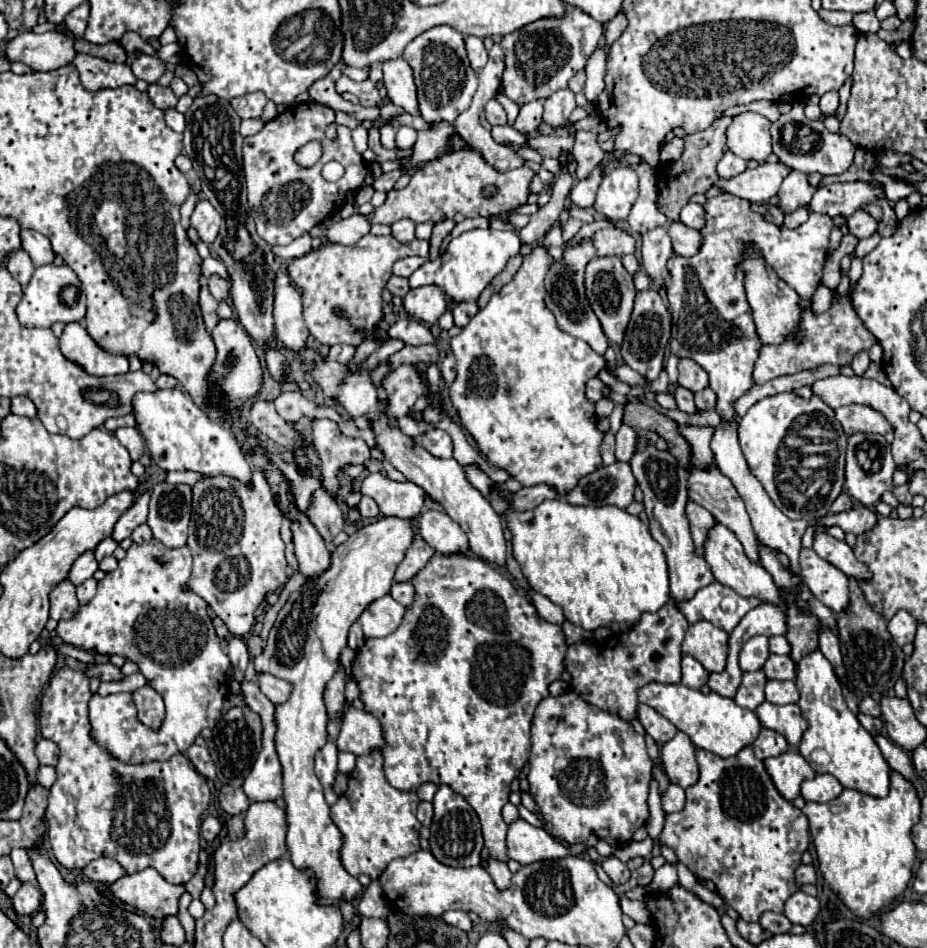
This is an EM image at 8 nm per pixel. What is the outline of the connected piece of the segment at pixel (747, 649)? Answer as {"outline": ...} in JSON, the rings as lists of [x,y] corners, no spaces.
{"outline":[[[753,636],[751,640],[747,640],[747,644],[743,644],[741,652],[739,652],[739,666],[743,672],[753,672],[763,668],[765,660],[769,656],[769,642],[765,636]]]}

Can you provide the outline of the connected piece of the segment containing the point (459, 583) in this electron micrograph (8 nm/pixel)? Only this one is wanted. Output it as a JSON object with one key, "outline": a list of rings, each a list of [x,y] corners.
{"outline":[[[433,556],[427,566],[411,580],[415,586],[415,602],[407,608],[407,614],[403,618],[403,624],[389,636],[385,638],[367,638],[363,648],[357,652],[357,664],[355,664],[355,680],[361,690],[361,700],[365,704],[365,710],[373,714],[383,728],[383,758],[385,758],[385,776],[387,782],[393,788],[399,788],[401,792],[415,792],[421,784],[433,782],[433,784],[447,784],[455,792],[459,792],[471,808],[477,812],[481,828],[483,828],[483,856],[481,856],[481,866],[487,866],[487,860],[495,856],[495,860],[509,860],[507,856],[507,844],[505,844],[505,834],[507,834],[507,824],[501,818],[501,808],[509,802],[509,786],[513,778],[523,770],[529,754],[531,754],[531,720],[535,714],[535,708],[539,700],[549,696],[549,684],[559,680],[561,674],[565,672],[563,668],[563,656],[567,652],[567,640],[561,630],[561,626],[551,624],[543,618],[539,618],[535,606],[521,596],[515,586],[511,584],[509,578],[501,576],[497,570],[487,566],[479,558],[467,558],[467,556]]]}

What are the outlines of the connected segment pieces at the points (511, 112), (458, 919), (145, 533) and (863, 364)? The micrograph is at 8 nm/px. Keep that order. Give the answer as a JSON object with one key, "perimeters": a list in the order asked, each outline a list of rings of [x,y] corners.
{"perimeters":[[[[498,92],[495,96],[497,101],[502,104],[508,117],[507,125],[512,126],[519,113],[519,105],[507,98],[503,92]]],[[[449,910],[449,912],[445,912],[443,914],[443,920],[449,924],[453,924],[453,926],[457,926],[457,928],[461,928],[461,930],[465,930],[465,932],[469,932],[471,930],[471,918],[467,916],[467,912],[463,912],[463,910]]],[[[141,524],[139,528],[135,528],[135,532],[131,534],[131,540],[137,542],[137,544],[143,544],[143,542],[149,542],[153,538],[151,534],[151,528],[147,524]]],[[[865,350],[865,352],[859,352],[859,354],[853,358],[851,368],[853,368],[853,372],[855,372],[857,376],[863,376],[865,370],[869,368],[869,364],[871,364],[871,360],[869,360],[869,354],[867,354],[867,350]]]]}

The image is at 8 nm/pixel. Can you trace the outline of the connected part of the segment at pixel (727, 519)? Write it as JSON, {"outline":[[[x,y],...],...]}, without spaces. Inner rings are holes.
{"outline":[[[681,426],[679,428],[681,434],[687,438],[687,442],[691,444],[691,452],[693,452],[693,468],[689,470],[689,498],[693,502],[697,502],[699,506],[707,508],[717,522],[725,524],[735,536],[737,540],[743,544],[743,550],[745,550],[745,556],[753,562],[753,564],[759,564],[759,544],[757,544],[757,538],[755,538],[755,532],[753,532],[753,526],[751,526],[751,520],[745,512],[745,504],[743,500],[739,498],[737,490],[733,488],[731,480],[727,476],[723,476],[719,472],[719,468],[713,464],[713,452],[709,448],[709,438],[711,438],[711,432],[713,428],[691,428],[691,426]]]}

